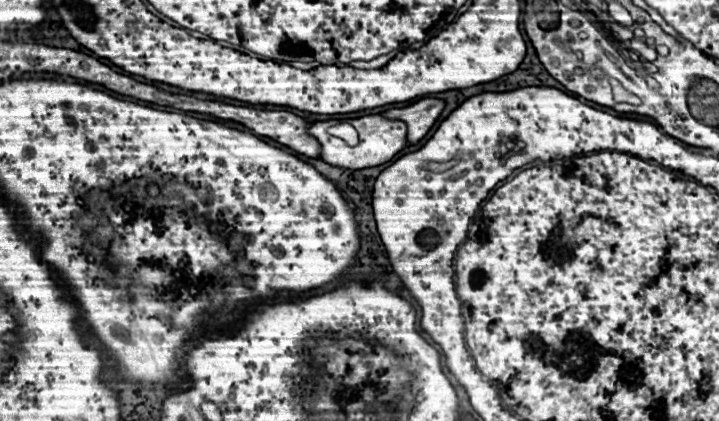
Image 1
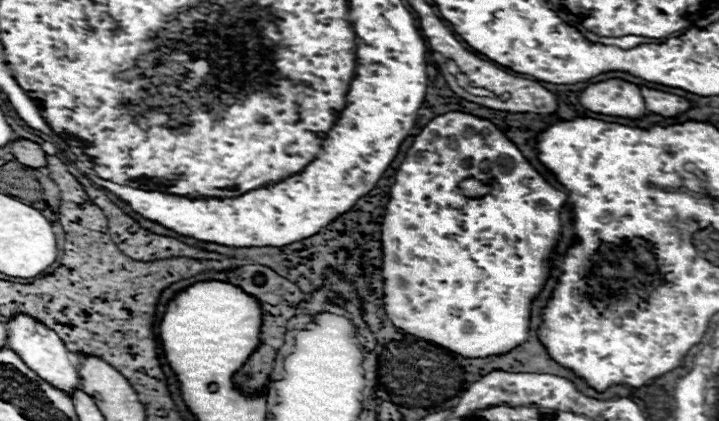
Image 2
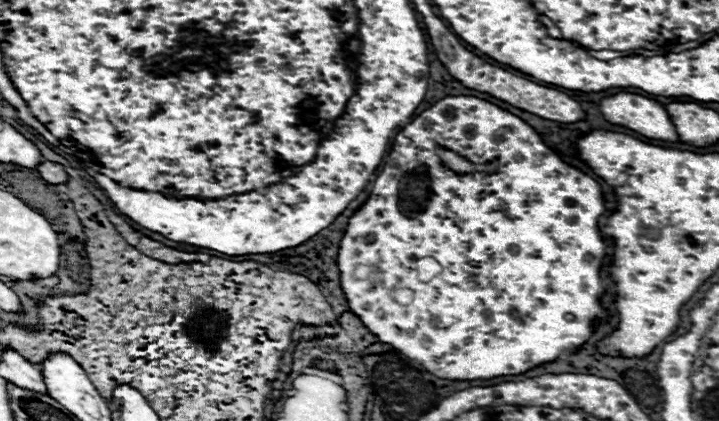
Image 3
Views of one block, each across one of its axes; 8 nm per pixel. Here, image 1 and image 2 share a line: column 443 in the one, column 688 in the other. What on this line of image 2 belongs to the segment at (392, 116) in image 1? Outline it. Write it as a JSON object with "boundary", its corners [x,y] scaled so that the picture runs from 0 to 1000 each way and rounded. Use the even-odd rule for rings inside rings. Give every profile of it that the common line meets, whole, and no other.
{"boundary":[[[890,214],[898,242],[898,257],[910,271],[918,271],[921,280],[937,280],[943,271],[951,271],[960,257],[960,242],[954,233],[926,223],[918,214]]]}

